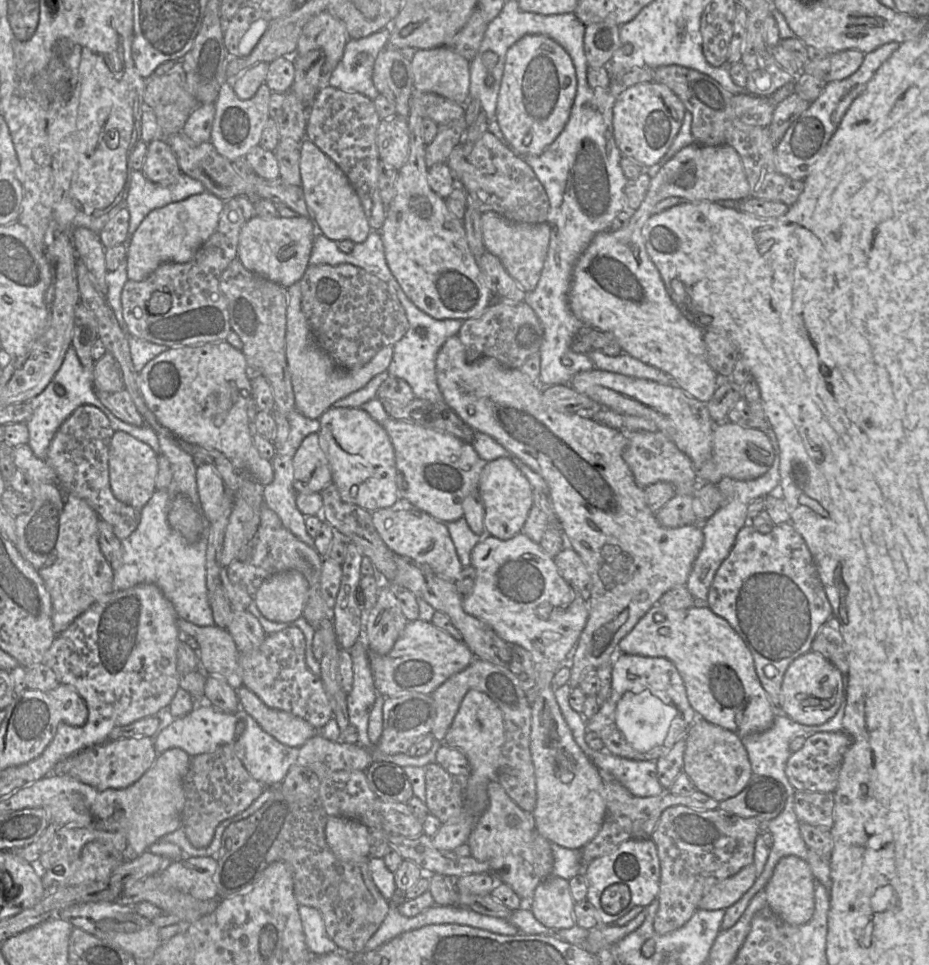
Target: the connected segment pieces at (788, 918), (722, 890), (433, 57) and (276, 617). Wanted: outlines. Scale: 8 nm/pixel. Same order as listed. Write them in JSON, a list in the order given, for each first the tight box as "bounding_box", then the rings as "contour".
[{"bounding_box":[765,855,815,926],"contour":[[[794,855],[781,858],[765,886],[766,901],[772,912],[785,923],[801,926],[810,921],[815,910],[815,883],[808,862]]]},{"bounding_box":[699,865,756,910],"contour":[[[755,865],[745,866],[737,874],[714,885],[701,899],[699,909],[726,910],[752,887],[756,879]]]},{"bounding_box":[412,46,470,104],"contour":[[[447,46],[433,49],[419,49],[412,61],[413,90],[434,93],[446,99],[463,104],[469,99],[470,61]]]},{"bounding_box":[253,570,308,622],"contour":[[[287,570],[266,578],[253,601],[268,620],[293,622],[302,617],[308,589],[308,581],[301,572]]]}]

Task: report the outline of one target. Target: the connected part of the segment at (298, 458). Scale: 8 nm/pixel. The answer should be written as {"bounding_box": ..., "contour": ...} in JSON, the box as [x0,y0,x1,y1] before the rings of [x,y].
{"bounding_box":[293,433,332,493],"contour":[[[318,433],[306,436],[293,457],[296,493],[321,492],[332,483],[329,461],[320,447]]]}

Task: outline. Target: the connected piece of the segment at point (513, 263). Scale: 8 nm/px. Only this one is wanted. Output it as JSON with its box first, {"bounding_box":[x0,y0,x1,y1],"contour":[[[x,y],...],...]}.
{"bounding_box":[480,212,549,292],"contour":[[[484,212],[480,217],[481,233],[485,251],[499,259],[506,272],[525,292],[533,291],[540,278],[549,244],[549,225],[515,223],[495,212]]]}

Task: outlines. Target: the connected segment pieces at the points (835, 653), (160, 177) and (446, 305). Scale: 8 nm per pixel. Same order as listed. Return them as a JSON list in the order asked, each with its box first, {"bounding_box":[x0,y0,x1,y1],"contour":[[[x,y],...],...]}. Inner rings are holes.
[{"bounding_box":[811,615,848,674],"contour":[[[832,615],[822,625],[812,642],[811,650],[818,652],[829,660],[842,674],[848,673],[845,644],[840,631],[839,621],[835,616]]]},{"bounding_box":[141,139,182,186],"contour":[[[154,139],[147,144],[141,172],[148,180],[161,186],[172,185],[182,173],[165,139]]]},{"bounding_box":[379,108,496,321],"contour":[[[410,108],[409,155],[397,171],[395,195],[386,209],[379,233],[388,267],[414,305],[437,320],[464,321],[480,315],[496,298],[469,250],[462,221],[448,210],[445,199],[428,184],[423,120],[415,109]]]}]

